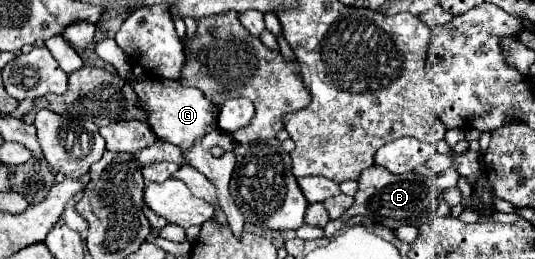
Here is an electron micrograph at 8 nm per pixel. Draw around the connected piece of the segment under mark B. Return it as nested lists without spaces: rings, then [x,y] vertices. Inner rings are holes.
[[[371,166],[367,170],[361,172],[359,176],[359,190],[355,194],[355,202],[353,206],[343,212],[337,220],[331,220],[323,230],[325,236],[333,236],[335,230],[339,230],[341,226],[345,226],[353,216],[369,216],[375,224],[383,224],[387,228],[399,228],[403,224],[409,226],[421,226],[427,224],[427,220],[437,220],[449,214],[449,206],[445,204],[441,192],[435,188],[433,180],[419,176],[415,172],[409,174],[401,174],[395,176],[391,172],[387,172],[387,168],[383,166]]]

